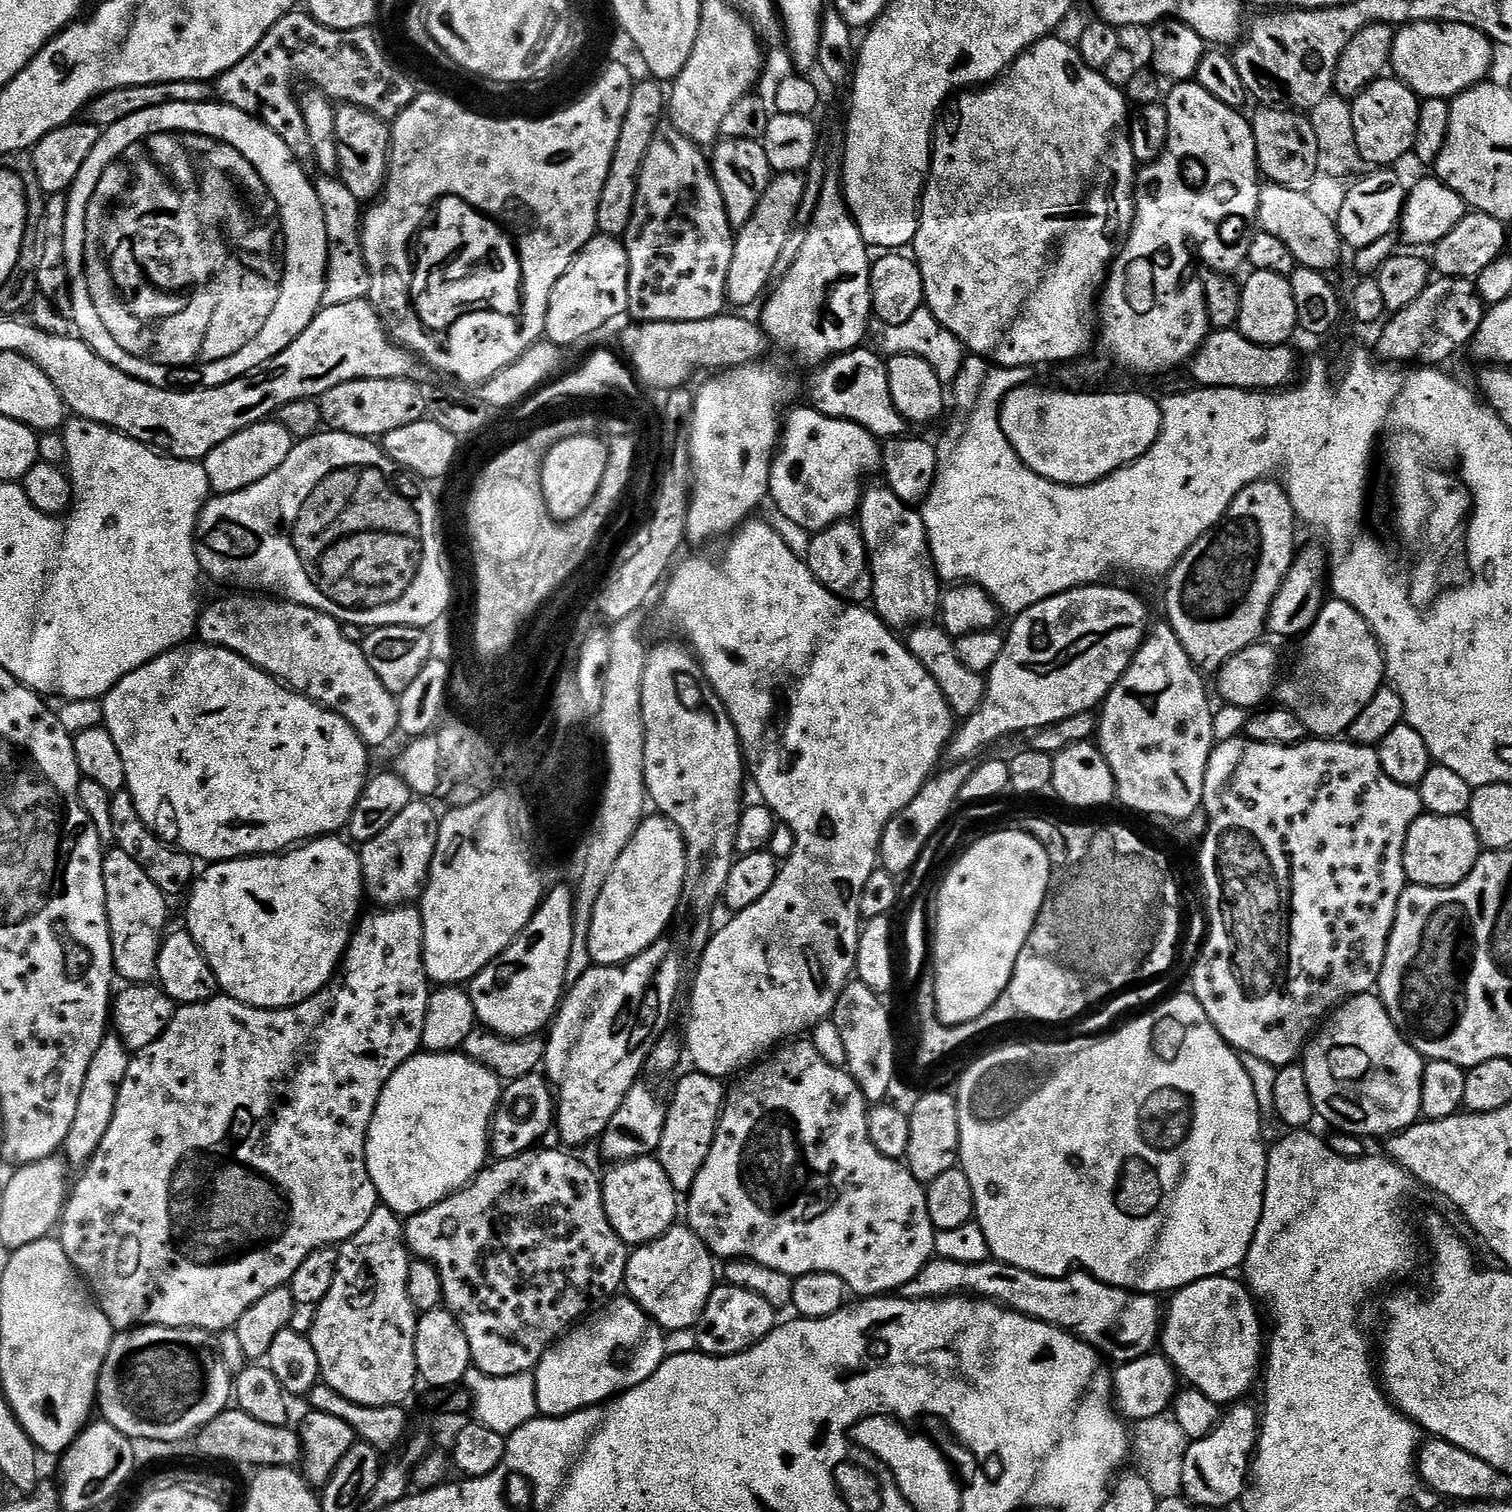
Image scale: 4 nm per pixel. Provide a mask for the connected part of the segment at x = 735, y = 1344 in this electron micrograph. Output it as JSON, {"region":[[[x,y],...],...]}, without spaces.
{"region":[[[727,1282],[721,1283],[712,1289],[700,1322],[694,1329],[695,1347],[708,1356],[736,1356],[748,1348],[753,1348],[762,1338],[771,1334],[778,1324],[776,1316],[777,1309],[772,1308],[766,1298],[750,1290],[736,1288]]]}

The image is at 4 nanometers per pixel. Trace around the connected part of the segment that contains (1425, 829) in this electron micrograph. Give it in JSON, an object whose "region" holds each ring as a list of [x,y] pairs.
{"region":[[[1421,814],[1406,834],[1404,875],[1423,888],[1449,888],[1467,878],[1481,853],[1480,839],[1467,816]]]}

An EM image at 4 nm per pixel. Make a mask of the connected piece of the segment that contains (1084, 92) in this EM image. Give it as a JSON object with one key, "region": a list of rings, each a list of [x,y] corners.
{"region":[[[1049,34],[1029,45],[995,82],[979,90],[961,91],[955,97],[956,108],[949,107],[937,119],[930,175],[918,201],[916,236],[910,245],[911,251],[916,251],[914,259],[922,276],[924,304],[932,311],[934,318],[938,318],[938,322],[942,322],[942,326],[946,326],[946,330],[950,330],[950,334],[954,334],[954,338],[958,338],[971,355],[983,356],[1001,368],[1059,365],[1084,356],[1082,354],[1087,350],[1088,343],[1094,340],[1094,305],[1114,259],[1114,247],[1108,237],[1108,223],[1112,220],[1112,192],[1116,196],[1131,197],[1138,171],[1138,161],[1132,153],[1126,127],[1130,108],[1124,105],[1125,93],[1115,88],[1103,71],[1088,68],[1073,45],[1071,48],[1066,41],[1056,38]]]}

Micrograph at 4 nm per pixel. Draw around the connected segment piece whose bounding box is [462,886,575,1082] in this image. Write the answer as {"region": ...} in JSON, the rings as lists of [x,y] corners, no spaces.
{"region":[[[553,887],[512,945],[470,981],[467,993],[472,999],[472,1009],[476,1011],[477,1021],[489,1029],[472,1028],[470,1034],[466,1034],[462,1051],[474,1062],[490,1069],[501,1081],[526,1078],[526,1074],[537,1071],[544,1063],[545,1041],[532,1035],[543,1033],[551,1025],[566,991],[566,962],[574,935],[574,908],[573,889]]]}

